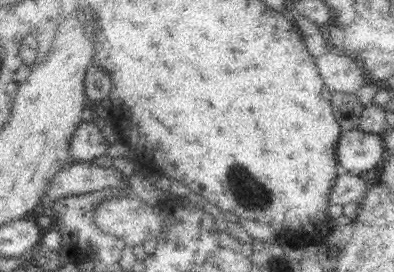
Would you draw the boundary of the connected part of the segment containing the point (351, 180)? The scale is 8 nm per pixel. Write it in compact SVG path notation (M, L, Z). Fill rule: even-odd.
M340 172L329 191L329 201L333 205L341 205L341 207L335 207L334 211L346 213L356 207L369 186L369 179L364 174Z

